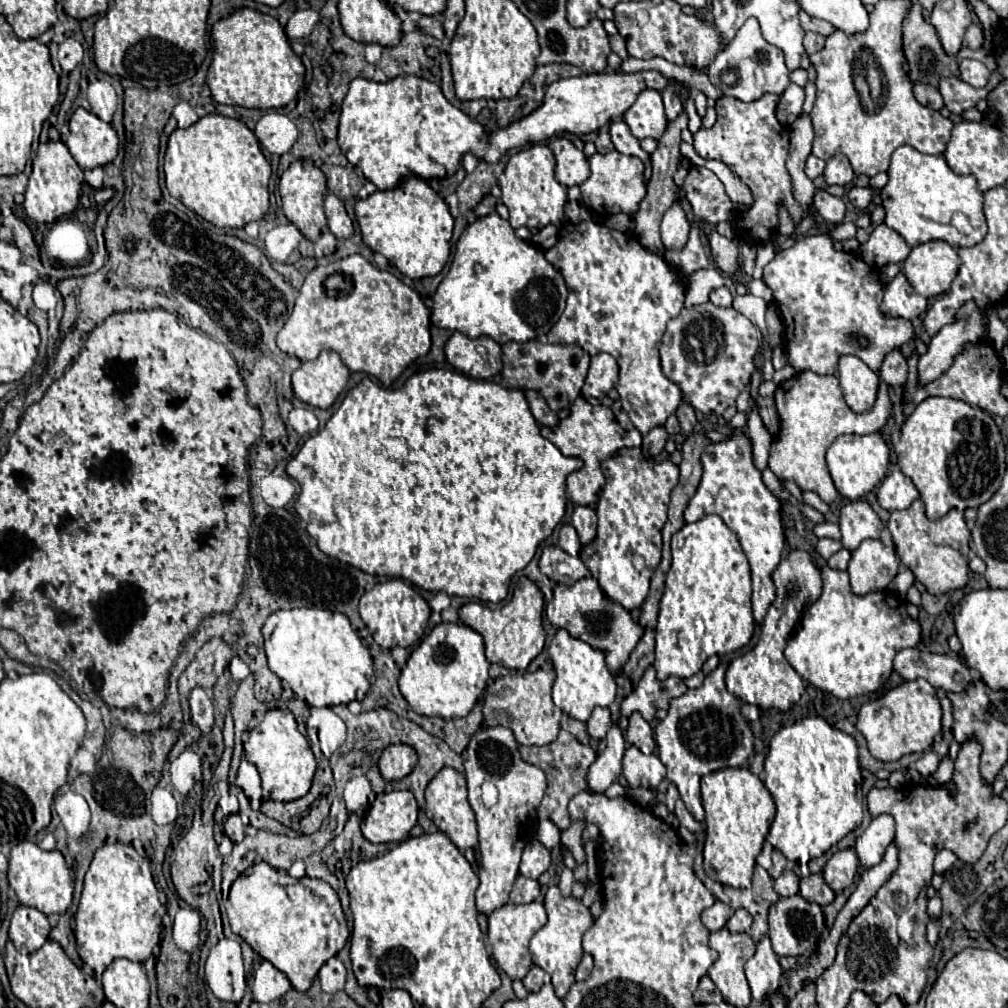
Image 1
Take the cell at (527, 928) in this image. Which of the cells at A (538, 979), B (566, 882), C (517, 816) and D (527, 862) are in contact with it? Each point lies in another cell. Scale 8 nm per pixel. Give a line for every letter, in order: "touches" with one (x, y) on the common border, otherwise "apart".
A: touches (527, 972)
B: apart
C: touches (498, 907)
D: apart

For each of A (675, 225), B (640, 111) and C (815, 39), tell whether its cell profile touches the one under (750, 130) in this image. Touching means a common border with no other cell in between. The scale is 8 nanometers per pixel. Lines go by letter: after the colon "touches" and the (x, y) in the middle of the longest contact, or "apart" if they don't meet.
A: apart
B: apart
C: apart

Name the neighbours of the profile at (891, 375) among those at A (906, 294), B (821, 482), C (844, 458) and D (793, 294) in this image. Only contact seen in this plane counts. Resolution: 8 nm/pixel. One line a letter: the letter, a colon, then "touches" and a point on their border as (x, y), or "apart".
A: apart
B: touches (885, 382)
C: apart
D: touches (885, 356)

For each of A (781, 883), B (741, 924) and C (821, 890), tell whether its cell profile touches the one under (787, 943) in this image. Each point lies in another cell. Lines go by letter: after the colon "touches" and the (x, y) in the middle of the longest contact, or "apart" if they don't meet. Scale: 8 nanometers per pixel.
A: touches (789, 896)
B: apart
C: touches (809, 901)

